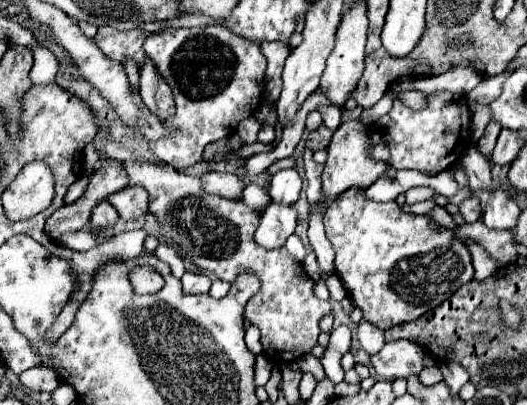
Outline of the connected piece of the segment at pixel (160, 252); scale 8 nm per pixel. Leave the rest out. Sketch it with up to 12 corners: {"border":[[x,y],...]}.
{"border":[[159,245],[155,257],[171,267],[177,279],[183,277],[183,259],[169,245]]}

